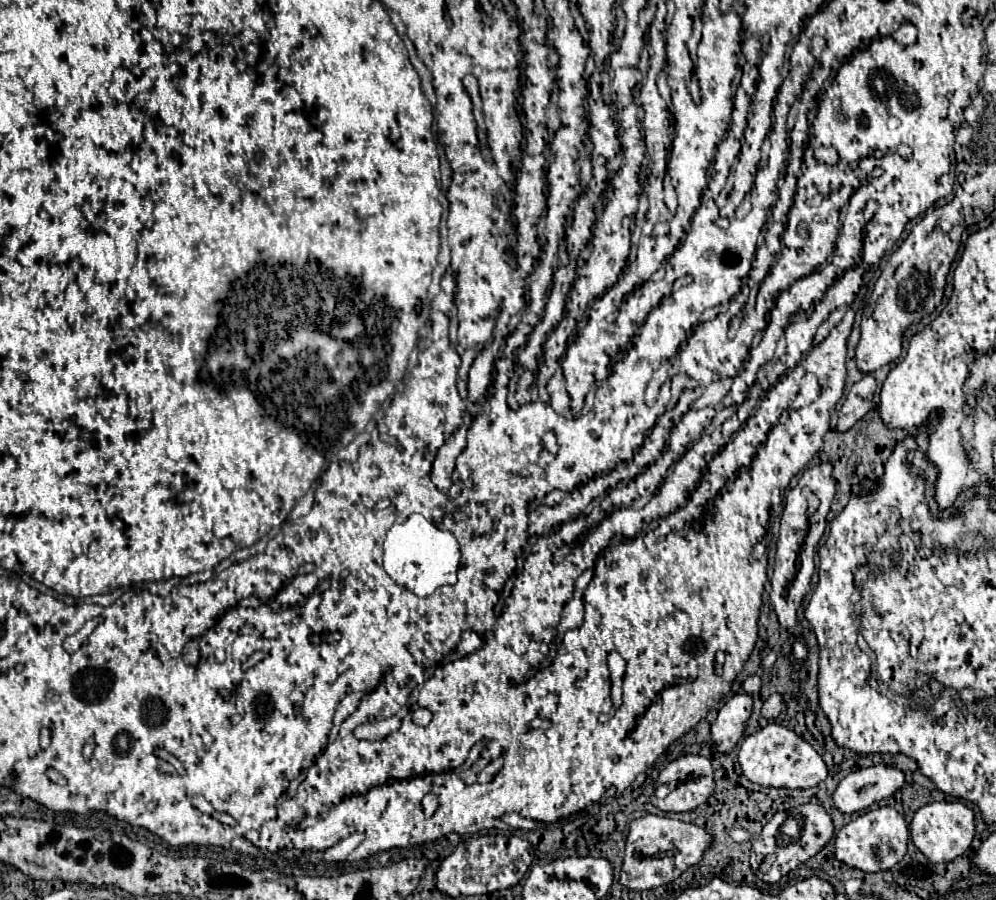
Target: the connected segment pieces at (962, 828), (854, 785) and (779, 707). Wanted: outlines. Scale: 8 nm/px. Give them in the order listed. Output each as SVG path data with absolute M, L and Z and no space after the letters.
M933 802L921 807L915 813L909 830L915 847L919 851L923 851L929 861L947 863L947 861L953 861L955 857L963 855L971 847L971 841L975 835L975 819L973 819L973 811L962 802Z
M873 765L843 777L833 793L833 805L841 813L857 813L869 805L893 795L901 789L905 777L899 769L887 765Z
M773 693L773 695L769 695L769 699L763 703L761 715L763 715L767 721L777 721L777 719L783 717L785 709L787 709L785 695L783 695L783 693Z

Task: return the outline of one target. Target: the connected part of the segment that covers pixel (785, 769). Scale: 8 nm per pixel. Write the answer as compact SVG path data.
M769 723L761 731L749 735L739 745L739 763L743 767L745 777L753 783L785 789L815 787L819 781L827 777L827 765L823 763L821 755L809 743L805 743L795 731L779 723Z

